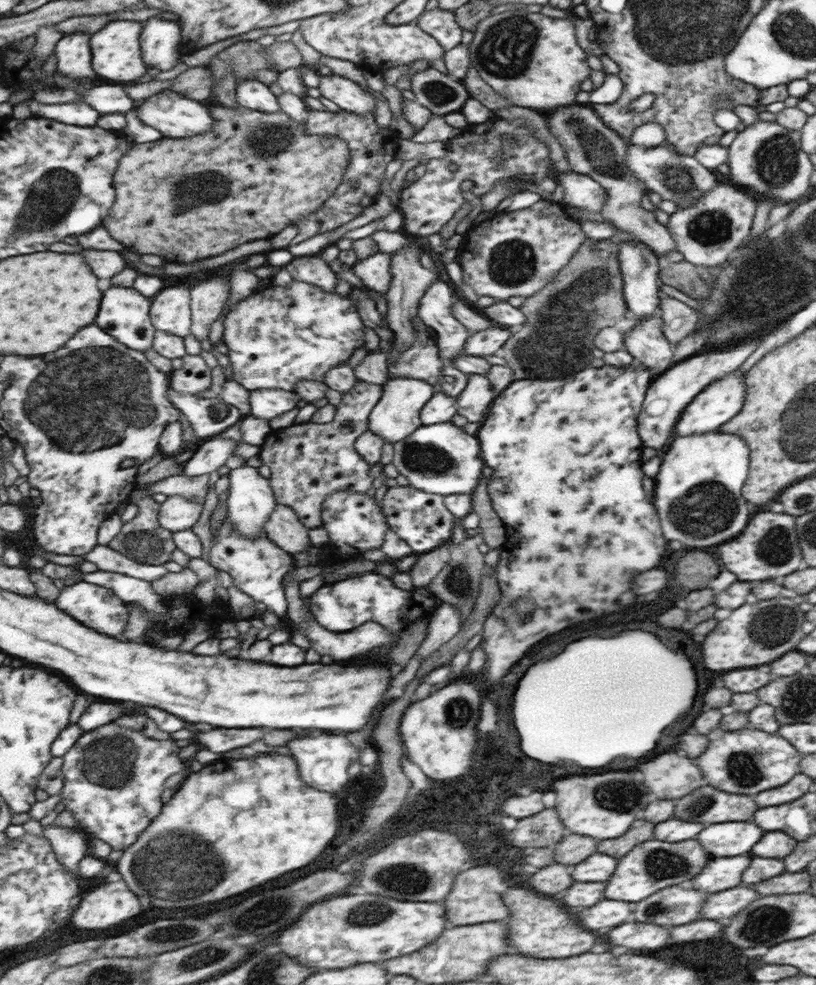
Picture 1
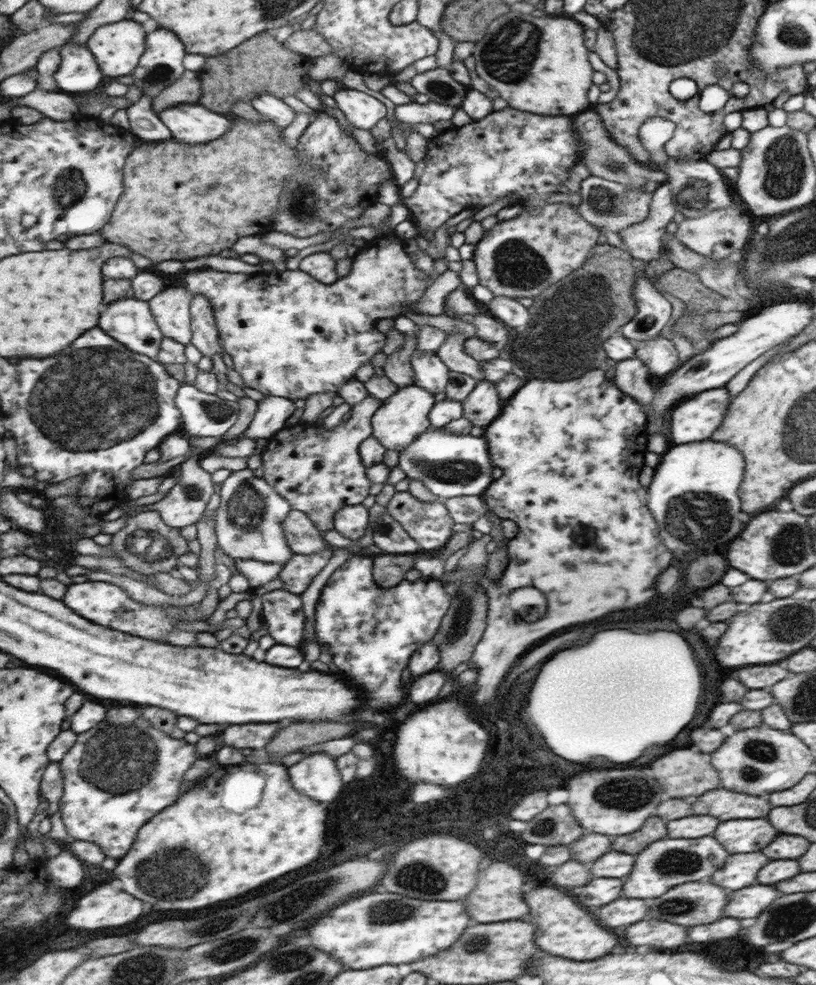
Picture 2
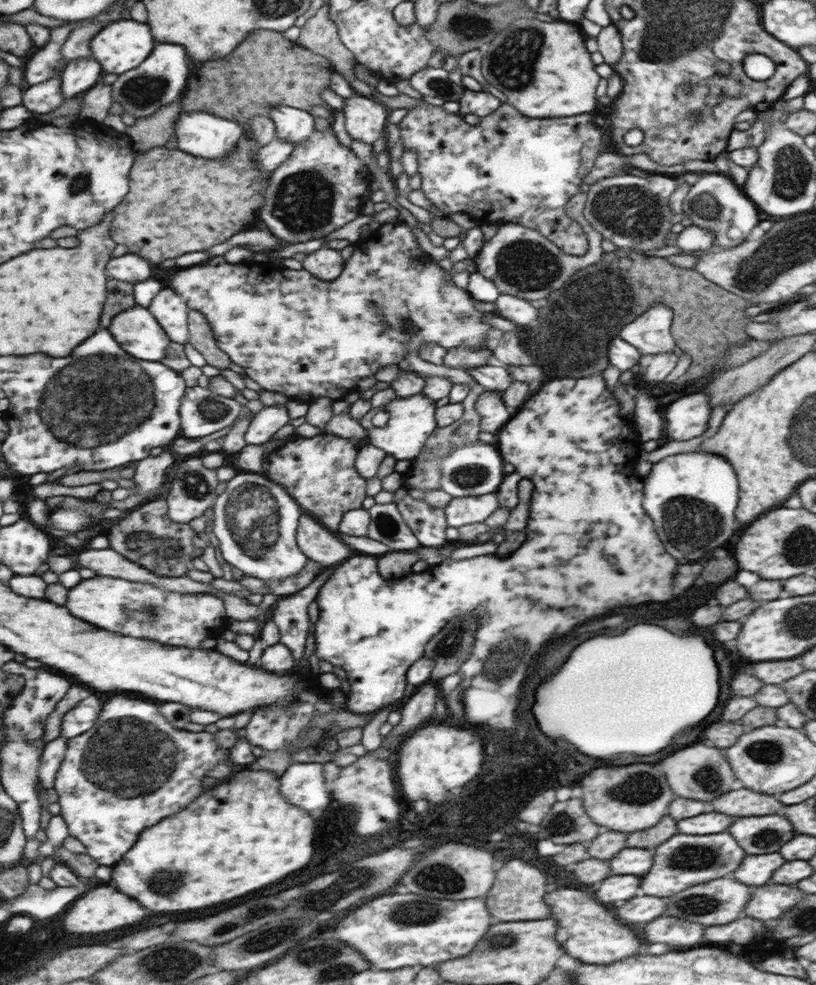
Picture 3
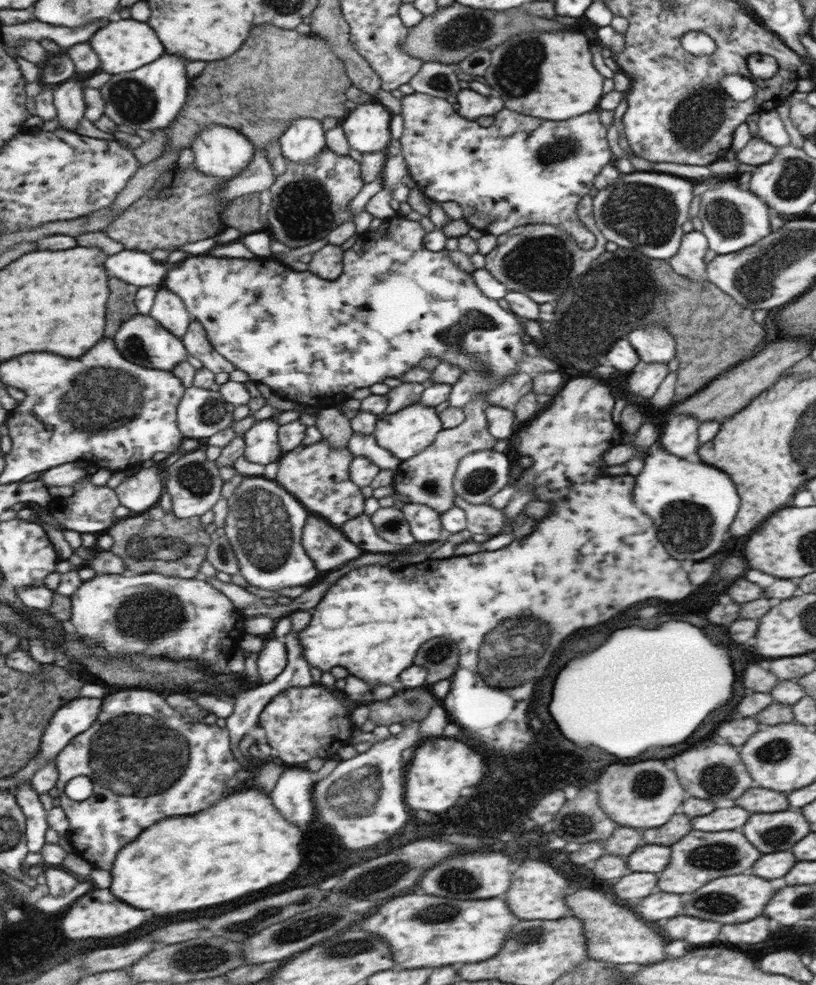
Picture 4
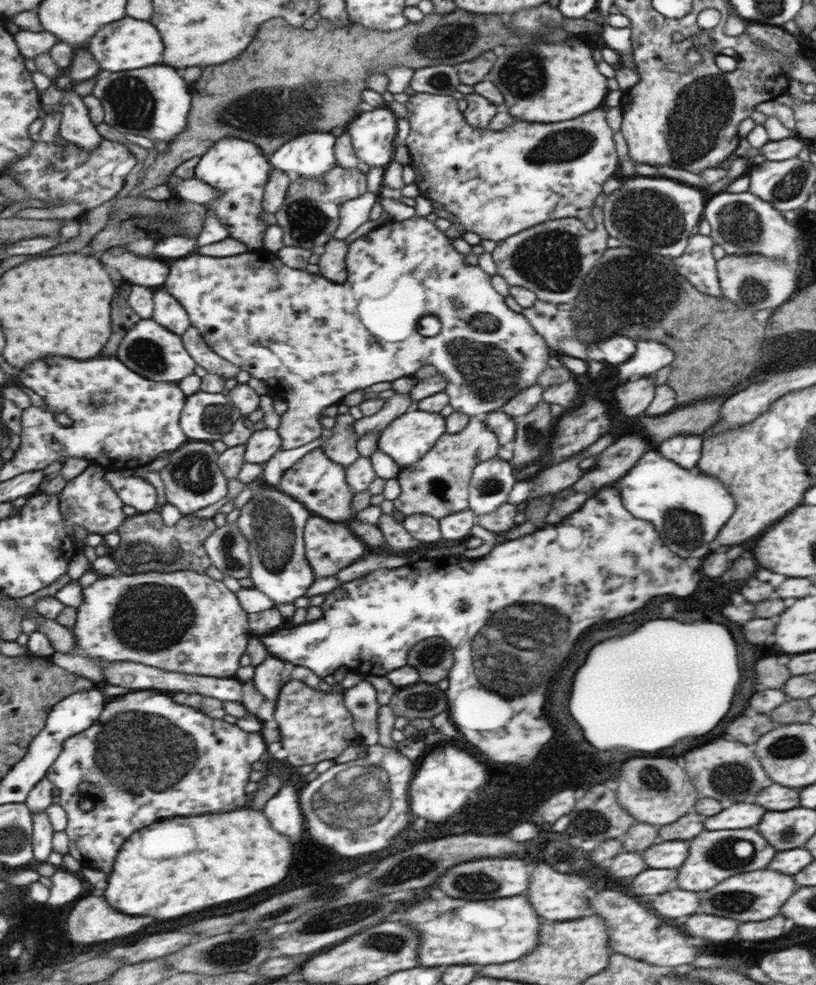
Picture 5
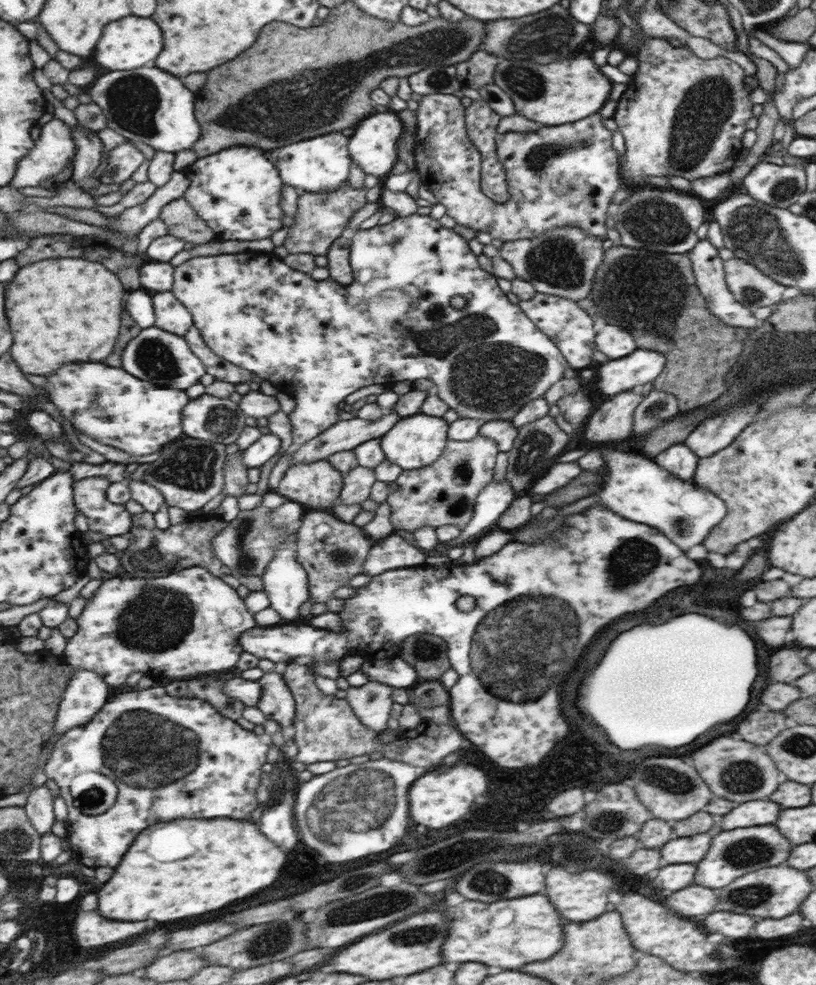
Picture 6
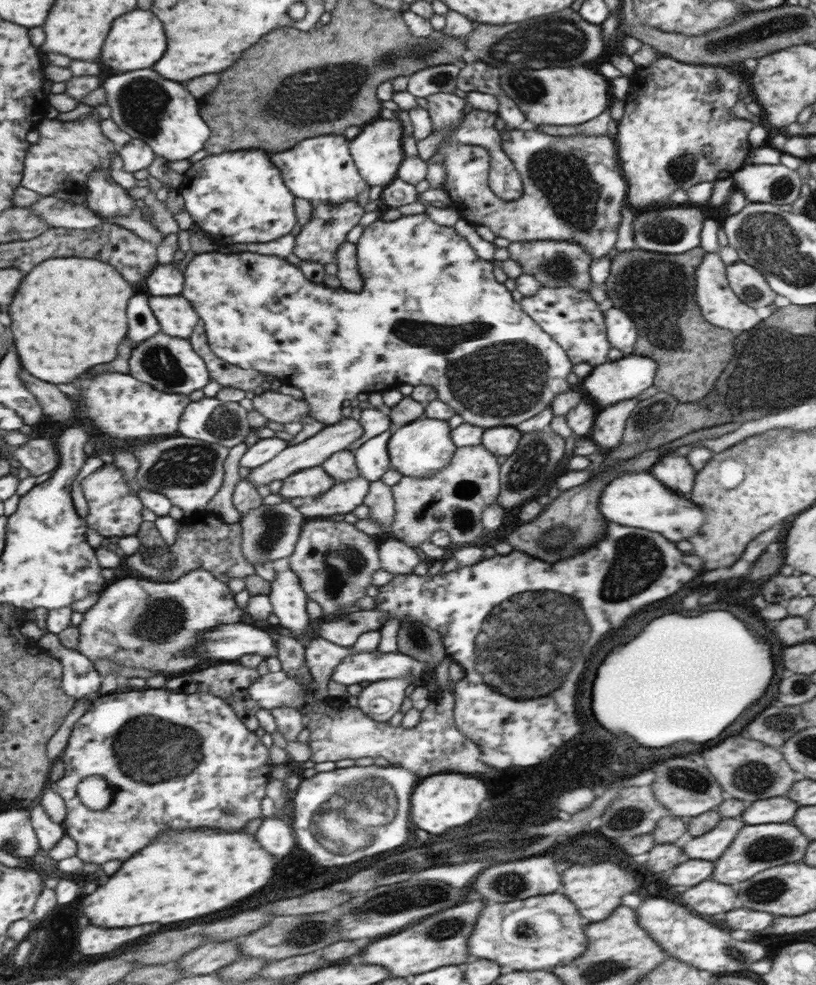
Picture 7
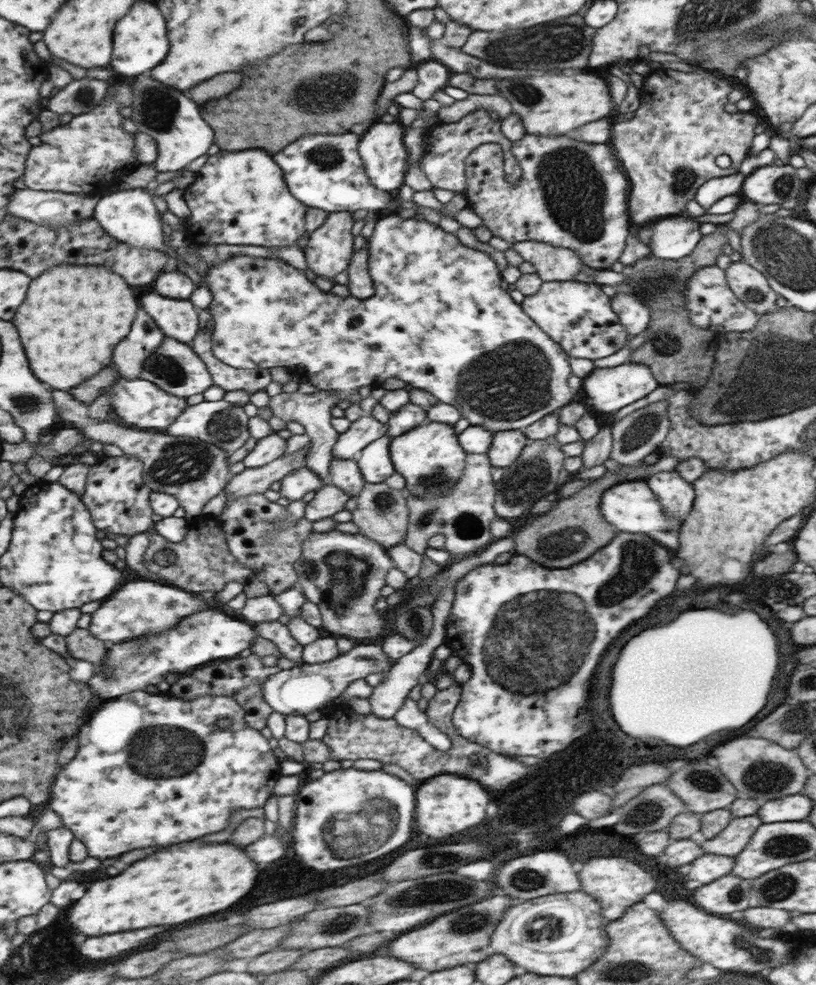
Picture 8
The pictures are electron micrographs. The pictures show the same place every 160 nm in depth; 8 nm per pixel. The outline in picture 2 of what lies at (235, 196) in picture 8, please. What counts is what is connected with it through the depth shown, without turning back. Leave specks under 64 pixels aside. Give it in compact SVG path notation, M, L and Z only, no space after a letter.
M199 103L166 108L158 115L171 130L173 138L191 146L209 145L230 132L233 125L232 117Z

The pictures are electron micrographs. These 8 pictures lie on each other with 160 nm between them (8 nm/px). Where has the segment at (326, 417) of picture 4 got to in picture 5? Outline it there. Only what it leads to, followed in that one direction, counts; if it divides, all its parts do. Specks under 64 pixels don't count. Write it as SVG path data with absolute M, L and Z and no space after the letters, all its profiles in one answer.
M349 413L335 417L336 424L331 428L334 433L323 449L329 458L348 467L360 457L358 438L355 432L356 420Z

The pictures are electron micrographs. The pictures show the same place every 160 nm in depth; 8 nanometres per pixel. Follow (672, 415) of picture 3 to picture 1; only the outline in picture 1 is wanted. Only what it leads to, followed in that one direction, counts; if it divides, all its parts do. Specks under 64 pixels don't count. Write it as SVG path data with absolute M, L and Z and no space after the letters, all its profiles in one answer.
M737 368L734 371L724 374L720 379L714 380L710 385L705 386L698 392L693 400L682 410L675 423L675 434L687 436L693 432L715 432L721 424L725 424L732 416L735 416L742 407L745 392L744 377Z

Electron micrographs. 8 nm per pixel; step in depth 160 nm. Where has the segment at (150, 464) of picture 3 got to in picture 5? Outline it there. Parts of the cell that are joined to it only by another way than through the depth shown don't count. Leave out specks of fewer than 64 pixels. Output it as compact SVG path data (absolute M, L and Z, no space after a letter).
M106 471L107 480L114 486L122 502L136 509L137 513L147 513L157 510L159 496L155 486L143 477L132 474L129 477L119 477L119 471Z

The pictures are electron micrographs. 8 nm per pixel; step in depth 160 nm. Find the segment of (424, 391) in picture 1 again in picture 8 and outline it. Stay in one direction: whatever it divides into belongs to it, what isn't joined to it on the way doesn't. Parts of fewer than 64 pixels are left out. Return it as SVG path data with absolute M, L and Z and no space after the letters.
M423 422L413 430L393 438L390 453L396 472L406 478L406 493L417 495L421 500L441 498L453 490L465 470L467 458L452 426L440 422Z

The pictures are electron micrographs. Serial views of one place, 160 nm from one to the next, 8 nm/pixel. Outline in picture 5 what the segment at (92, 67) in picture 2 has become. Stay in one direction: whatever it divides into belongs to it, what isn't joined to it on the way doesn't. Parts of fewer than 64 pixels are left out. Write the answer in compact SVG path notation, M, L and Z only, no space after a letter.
M65 83L64 99L60 102L62 125L60 134L77 148L93 152L101 146L103 136L97 132L96 124L90 117L89 107L84 97L74 92L70 83Z

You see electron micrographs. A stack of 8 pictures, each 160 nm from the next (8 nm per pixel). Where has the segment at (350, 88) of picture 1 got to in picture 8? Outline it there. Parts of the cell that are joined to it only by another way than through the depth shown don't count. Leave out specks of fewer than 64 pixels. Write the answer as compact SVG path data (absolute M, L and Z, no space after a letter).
M374 121L369 129L362 134L359 151L364 161L367 174L370 175L371 182L379 190L394 194L401 189L406 182L407 160L410 152L407 152L403 138L406 138L404 126L397 123L381 123Z

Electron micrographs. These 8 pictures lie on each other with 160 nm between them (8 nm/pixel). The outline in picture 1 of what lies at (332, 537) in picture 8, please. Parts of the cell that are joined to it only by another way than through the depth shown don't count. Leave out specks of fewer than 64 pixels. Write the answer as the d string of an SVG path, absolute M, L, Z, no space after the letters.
M279 504L278 509L271 513L266 532L273 542L293 555L307 550L307 544L311 544L310 530L299 519L298 512Z

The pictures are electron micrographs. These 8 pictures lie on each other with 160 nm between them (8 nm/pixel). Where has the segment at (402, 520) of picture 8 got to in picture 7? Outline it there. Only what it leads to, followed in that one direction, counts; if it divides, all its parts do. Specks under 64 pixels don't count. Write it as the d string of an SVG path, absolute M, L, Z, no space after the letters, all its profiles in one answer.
M382 480L372 482L363 504L371 508L371 517L369 518L383 526L384 534L379 538L381 540L395 538L393 531L398 508L395 503L393 487Z

